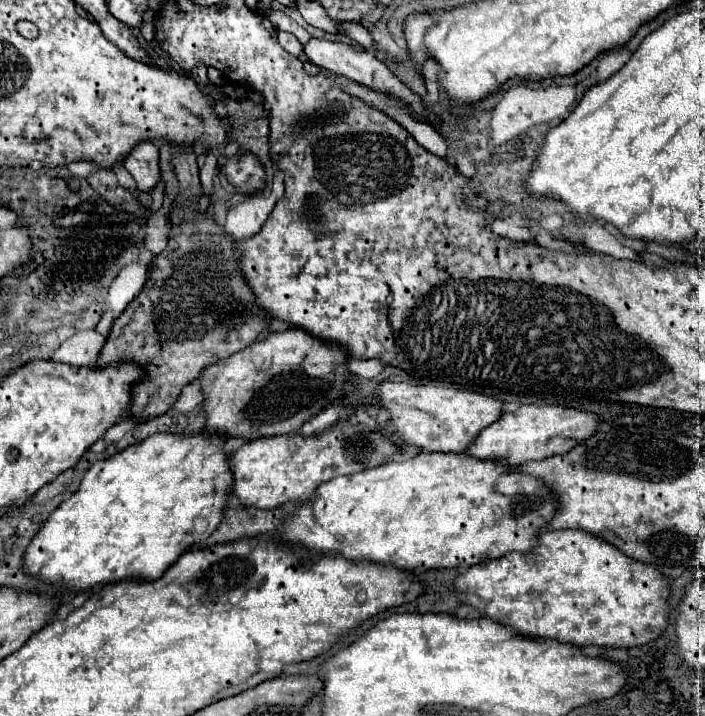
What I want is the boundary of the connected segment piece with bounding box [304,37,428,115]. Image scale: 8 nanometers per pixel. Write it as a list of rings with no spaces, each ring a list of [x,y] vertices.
[[[312,37],[306,45],[304,45],[304,53],[306,57],[318,65],[318,67],[324,67],[332,73],[338,73],[338,75],[346,75],[348,79],[356,81],[356,83],[362,83],[370,89],[378,89],[378,91],[388,91],[400,99],[404,99],[406,103],[410,103],[410,109],[418,115],[428,115],[428,111],[422,107],[422,101],[418,95],[414,95],[406,85],[402,85],[392,73],[390,69],[374,55],[374,53],[368,53],[368,51],[356,51],[352,45],[346,45],[346,43],[336,43],[336,41],[326,41],[326,39],[316,39]]]

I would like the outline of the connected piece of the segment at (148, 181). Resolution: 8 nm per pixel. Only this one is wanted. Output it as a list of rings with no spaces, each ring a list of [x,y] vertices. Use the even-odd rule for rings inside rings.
[[[152,141],[138,143],[122,163],[126,171],[134,177],[140,191],[150,191],[160,179],[158,167],[158,147]]]

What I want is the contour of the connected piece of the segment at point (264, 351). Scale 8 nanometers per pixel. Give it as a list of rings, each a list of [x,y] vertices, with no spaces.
[[[288,329],[282,333],[268,333],[264,341],[254,341],[246,349],[206,367],[200,373],[198,381],[204,393],[202,413],[206,417],[204,433],[208,435],[216,433],[222,437],[242,437],[248,441],[294,433],[326,403],[332,403],[344,393],[342,385],[350,379],[350,373],[346,371],[346,361],[348,355],[344,355],[340,347],[324,347],[324,343],[312,339],[306,331]]]

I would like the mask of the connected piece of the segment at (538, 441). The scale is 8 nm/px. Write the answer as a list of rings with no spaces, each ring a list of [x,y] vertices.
[[[520,405],[514,413],[504,413],[498,421],[484,427],[476,439],[472,439],[468,449],[464,449],[464,455],[516,467],[524,461],[538,461],[558,453],[562,455],[580,443],[580,439],[588,439],[596,427],[598,419],[586,411],[558,405]]]

